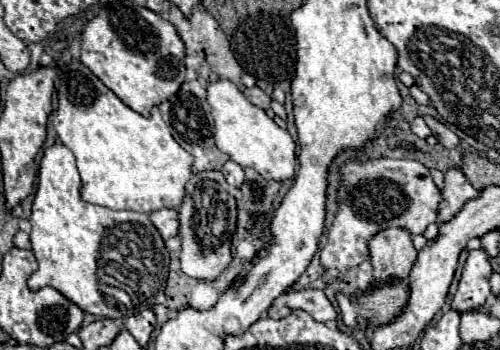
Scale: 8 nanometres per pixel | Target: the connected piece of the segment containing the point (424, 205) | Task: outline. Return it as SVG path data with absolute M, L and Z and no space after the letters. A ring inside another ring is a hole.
M372 158L366 162L348 160L342 168L342 182L336 192L338 212L328 230L326 246L320 250L324 270L336 270L338 280L344 272L368 258L368 240L384 228L408 228L410 234L422 234L428 224L438 220L440 190L432 182L428 168L416 160ZM406 196L406 198L398 198Z

